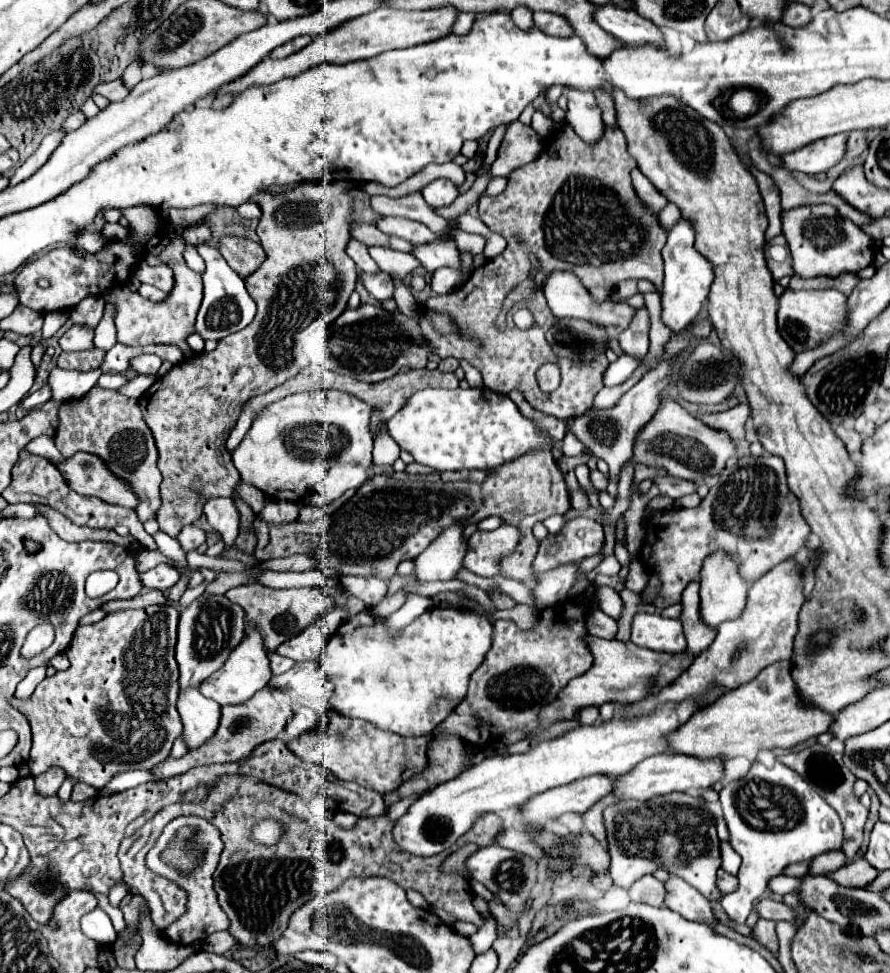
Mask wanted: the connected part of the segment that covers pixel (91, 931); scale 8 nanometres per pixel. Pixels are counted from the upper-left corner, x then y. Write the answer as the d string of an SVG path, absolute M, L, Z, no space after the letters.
M99 907L81 917L81 931L98 943L113 943L117 937L110 917Z

